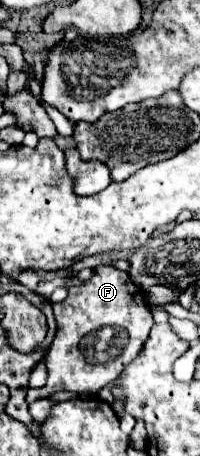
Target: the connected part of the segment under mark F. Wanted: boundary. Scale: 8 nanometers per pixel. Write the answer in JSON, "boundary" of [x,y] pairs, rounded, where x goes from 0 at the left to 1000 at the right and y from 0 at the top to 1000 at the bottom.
{"boundary":[[[470,586],[470,603],[410,629],[350,629],[340,651],[270,669],[270,695],[290,726],[220,779],[240,840],[210,853],[135,857],[145,888],[270,857],[490,862],[580,836],[640,792],[700,774],[770,713],[730,643],[660,621],[640,594],[580,586]]]}

